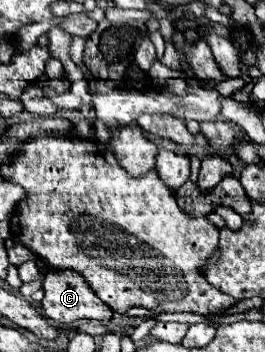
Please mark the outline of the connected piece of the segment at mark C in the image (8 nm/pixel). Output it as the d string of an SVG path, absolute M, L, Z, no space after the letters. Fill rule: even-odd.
M55 270L55 272L45 274L43 292L45 292L45 298L41 300L41 312L53 324L71 324L71 322L77 322L77 320L93 320L93 322L107 324L113 316L111 308L101 304L101 300L97 300L97 296L85 284L85 280L81 280L81 276L77 276L75 272Z

